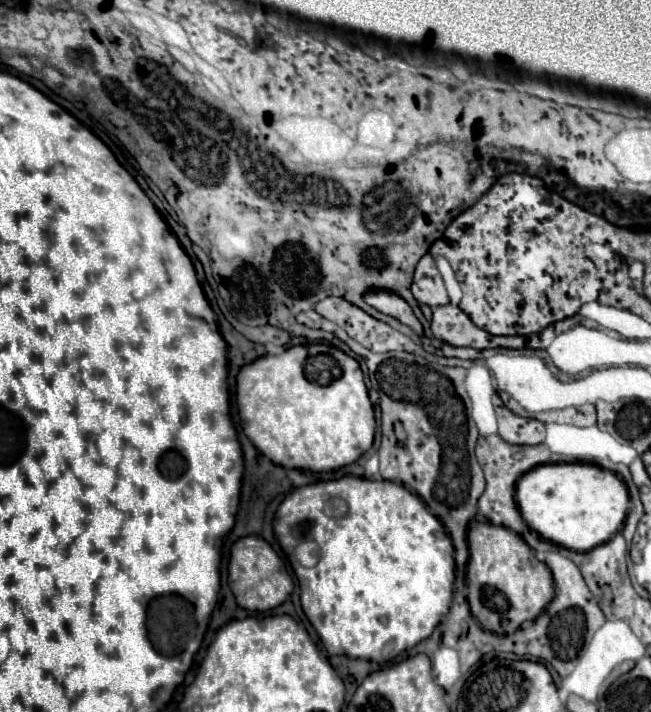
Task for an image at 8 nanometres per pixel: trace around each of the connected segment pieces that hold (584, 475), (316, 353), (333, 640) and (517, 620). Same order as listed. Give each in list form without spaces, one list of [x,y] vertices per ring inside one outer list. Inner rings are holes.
[[[540,464],[520,476],[516,502],[526,524],[542,538],[568,550],[586,552],[622,530],[628,512],[628,488],[614,472],[596,464]]]
[[[300,344],[280,354],[264,354],[246,364],[236,380],[236,402],[244,434],[274,464],[296,470],[328,472],[356,462],[374,442],[376,418],[360,364],[356,358],[330,344]]]
[[[342,476],[340,480],[328,480],[328,482],[314,482],[314,484],[306,484],[300,486],[296,490],[292,490],[282,504],[276,510],[276,518],[274,518],[274,534],[284,550],[284,554],[288,556],[292,570],[298,578],[300,584],[300,600],[302,600],[302,610],[308,616],[310,624],[316,628],[320,640],[324,642],[328,654],[346,654],[350,658],[366,658],[366,660],[374,660],[374,662],[386,662],[396,658],[398,654],[402,654],[404,650],[416,646],[418,642],[426,640],[432,630],[438,626],[440,618],[448,612],[450,608],[450,598],[452,598],[452,584],[454,584],[454,548],[450,542],[450,536],[444,528],[444,524],[440,520],[436,520],[436,516],[430,514],[428,506],[424,504],[424,500],[420,500],[420,496],[416,496],[416,492],[408,490],[404,484],[400,482],[390,482],[390,480],[366,480],[366,478],[358,478],[358,476]],[[312,540],[320,546],[320,560],[314,568],[306,568],[300,562],[296,562],[294,556],[294,548],[296,542],[306,542]]]
[[[472,522],[468,528],[468,548],[468,604],[484,630],[508,634],[544,612],[546,604],[554,596],[552,574],[520,534],[492,522]]]

